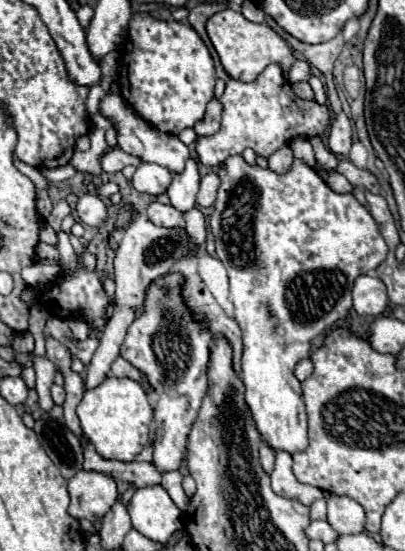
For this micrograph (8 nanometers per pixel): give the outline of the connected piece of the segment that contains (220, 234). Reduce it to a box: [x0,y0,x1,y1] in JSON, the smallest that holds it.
[210,155,388,453]

